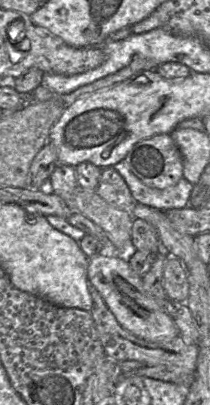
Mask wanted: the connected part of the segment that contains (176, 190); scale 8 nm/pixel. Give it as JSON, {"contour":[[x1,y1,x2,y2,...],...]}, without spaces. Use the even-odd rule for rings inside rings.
{"contour":[[125,160,113,166,127,183,135,203,158,210,182,209,189,205,189,199,194,185,181,178,176,185,166,189,146,186,128,168]]}

